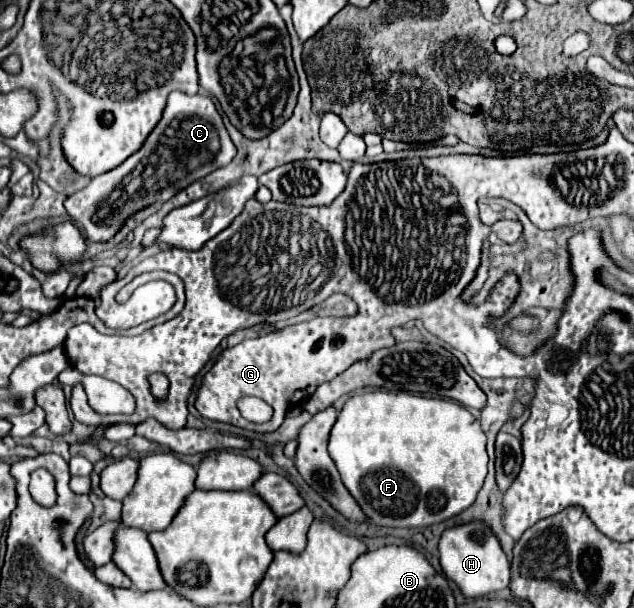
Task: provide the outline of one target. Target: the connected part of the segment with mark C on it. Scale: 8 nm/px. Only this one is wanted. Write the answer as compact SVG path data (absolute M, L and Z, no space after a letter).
M172 91L166 111L148 135L144 147L128 157L120 167L94 177L82 191L66 197L64 207L72 221L86 231L86 237L96 243L110 241L126 223L126 219L154 203L170 201L180 189L200 181L208 173L224 167L237 153L222 117L206 95L186 95Z

